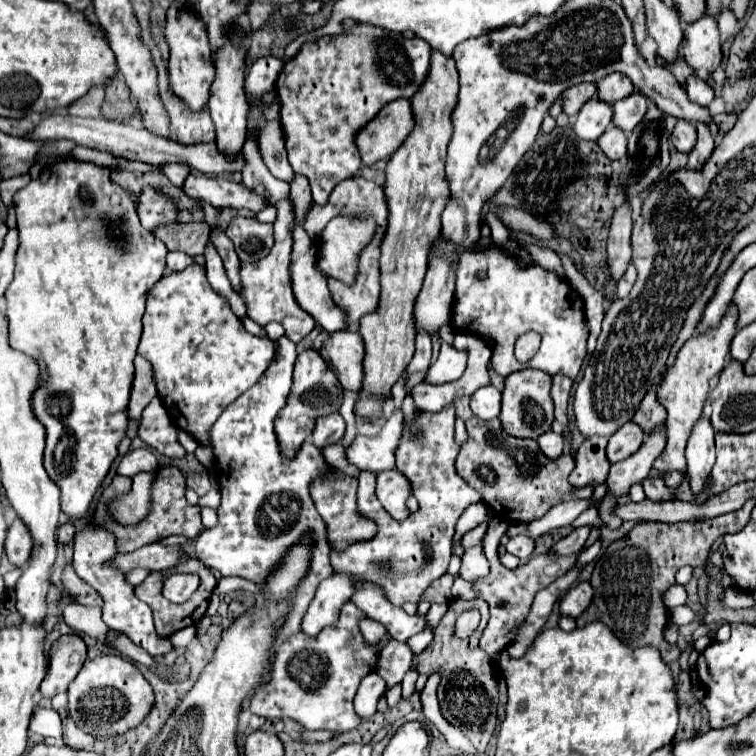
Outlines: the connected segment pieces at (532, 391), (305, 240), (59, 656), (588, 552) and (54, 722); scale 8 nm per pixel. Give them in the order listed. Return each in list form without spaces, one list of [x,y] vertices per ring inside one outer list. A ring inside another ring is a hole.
[[[523,369],[511,373],[505,379],[503,401],[501,401],[501,425],[511,437],[537,439],[547,433],[553,423],[553,399],[551,399],[551,375],[539,369]]]
[[[297,225],[297,229],[293,229],[293,261],[289,263],[289,273],[291,273],[291,285],[293,285],[293,295],[297,299],[297,303],[301,305],[301,309],[305,309],[311,317],[315,317],[315,321],[325,329],[325,331],[337,331],[337,329],[345,329],[345,315],[341,309],[337,309],[337,305],[331,299],[331,293],[327,289],[327,281],[321,273],[315,271],[315,253],[317,247],[315,243],[307,237],[303,225]]]
[[[63,635],[49,649],[47,675],[41,683],[43,697],[65,693],[87,659],[87,645],[79,635]]]
[[[597,539],[591,547],[587,547],[581,555],[579,555],[579,559],[577,559],[577,565],[587,565],[589,561],[593,561],[597,555],[599,555],[599,551],[601,551],[601,539]]]
[[[39,707],[33,715],[33,721],[29,725],[29,729],[37,735],[43,737],[53,737],[53,739],[63,739],[63,725],[61,725],[61,717],[57,711],[53,709],[43,709]]]

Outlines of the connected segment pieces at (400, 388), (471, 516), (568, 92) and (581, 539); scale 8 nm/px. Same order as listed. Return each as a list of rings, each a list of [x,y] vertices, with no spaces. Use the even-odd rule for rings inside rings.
[[[404,371],[403,375],[401,376],[401,379],[399,379],[399,381],[397,381],[397,383],[395,383],[395,385],[393,386],[393,389],[391,391],[394,402],[395,402],[396,409],[401,409],[402,402],[406,396],[404,386],[407,381],[407,377],[408,377],[407,372]]]
[[[478,502],[476,504],[470,505],[464,511],[456,524],[455,534],[452,541],[453,546],[465,535],[466,532],[476,528],[486,520],[489,513],[488,510],[489,509],[485,503]]]
[[[579,83],[573,85],[569,89],[565,89],[561,93],[563,99],[563,111],[567,115],[577,115],[581,111],[581,107],[597,93],[597,85],[595,83]]]
[[[583,525],[583,527],[573,529],[567,537],[559,539],[559,541],[553,545],[551,551],[555,551],[555,553],[563,553],[563,555],[581,551],[581,547],[585,545],[585,541],[587,541],[587,537],[589,537],[589,533],[591,533],[591,527],[593,527],[593,525]]]

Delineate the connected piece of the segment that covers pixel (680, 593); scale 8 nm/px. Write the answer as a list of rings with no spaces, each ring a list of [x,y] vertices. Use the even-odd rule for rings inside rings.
[[[673,585],[665,595],[663,595],[663,603],[667,609],[673,609],[677,605],[683,605],[687,601],[687,591],[683,585]]]

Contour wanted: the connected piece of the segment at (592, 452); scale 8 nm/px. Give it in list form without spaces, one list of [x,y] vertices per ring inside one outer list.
[[[587,437],[575,453],[575,469],[569,475],[573,487],[597,487],[609,475],[609,461],[605,455],[607,437]]]

